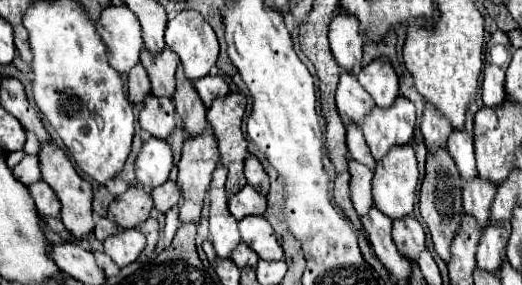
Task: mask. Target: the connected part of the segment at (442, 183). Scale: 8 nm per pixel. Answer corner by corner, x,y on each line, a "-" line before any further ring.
439,150
439,154
427,156
427,174
421,186
421,218
427,224
431,232
431,240
435,246
435,252
449,262
451,258
451,242
455,240
455,234
459,232
461,220
463,220
463,200
461,200
461,176
455,168
453,158
447,150

